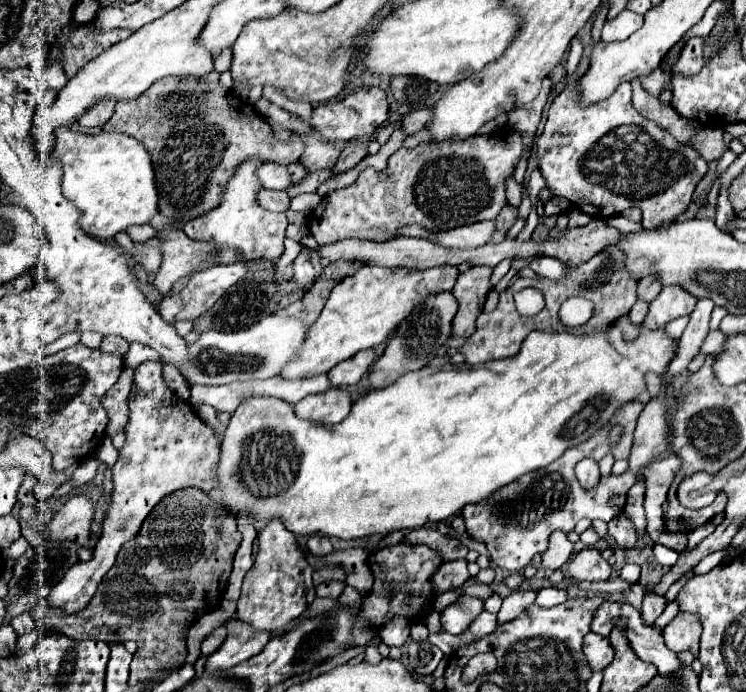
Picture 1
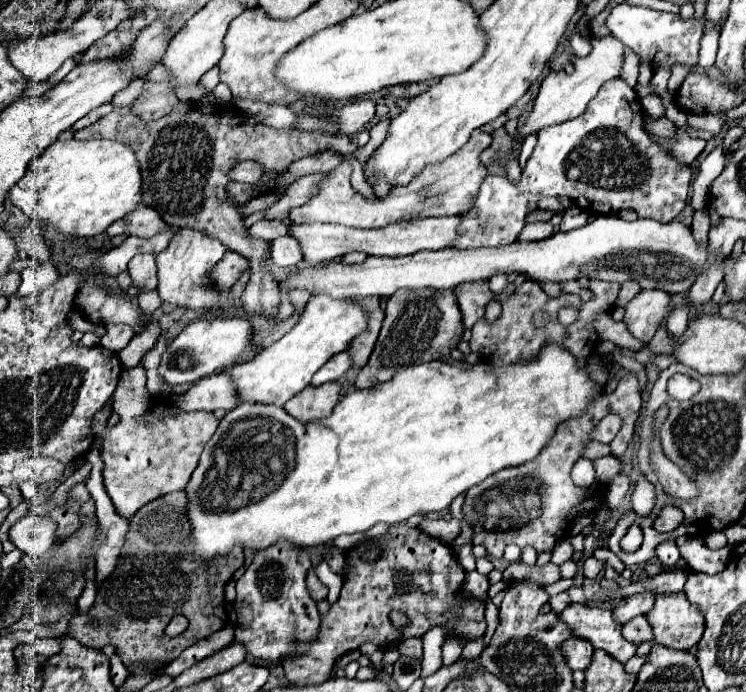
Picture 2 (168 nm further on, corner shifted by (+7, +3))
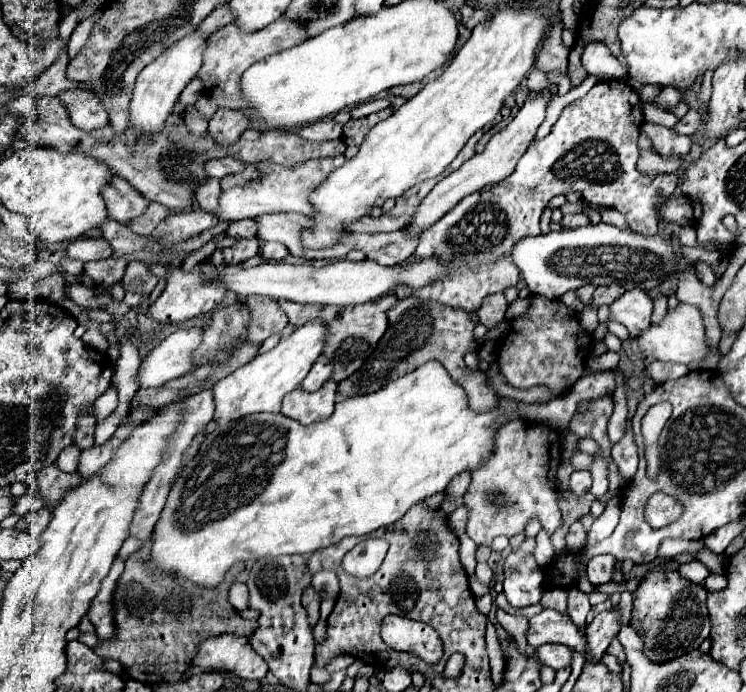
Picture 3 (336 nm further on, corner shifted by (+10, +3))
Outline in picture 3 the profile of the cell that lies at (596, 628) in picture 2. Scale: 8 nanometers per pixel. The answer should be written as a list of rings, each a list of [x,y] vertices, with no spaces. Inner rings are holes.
[[[543,610],[541,614],[529,620],[527,642],[533,648],[539,648],[541,644],[557,642],[573,650],[579,650],[583,656],[587,656],[585,654],[585,626],[577,626],[567,614],[561,614],[557,610]]]

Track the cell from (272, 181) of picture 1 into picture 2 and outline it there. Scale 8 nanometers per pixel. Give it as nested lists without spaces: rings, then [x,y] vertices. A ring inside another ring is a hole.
[[[246,160],[246,162],[238,162],[238,164],[228,172],[228,178],[234,180],[234,182],[254,184],[254,182],[260,180],[262,174],[264,174],[264,170],[260,168],[260,164],[252,162],[252,160]]]

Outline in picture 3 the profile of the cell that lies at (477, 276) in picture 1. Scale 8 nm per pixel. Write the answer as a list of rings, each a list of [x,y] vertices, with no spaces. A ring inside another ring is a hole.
[[[493,294],[485,298],[485,304],[481,304],[481,310],[475,312],[479,322],[485,324],[487,328],[495,328],[499,324],[499,320],[503,320],[507,310],[507,300],[503,294]]]

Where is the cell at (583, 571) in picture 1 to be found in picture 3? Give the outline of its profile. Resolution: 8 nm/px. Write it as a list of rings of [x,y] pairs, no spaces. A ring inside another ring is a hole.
[[[605,554],[605,556],[595,556],[589,560],[587,564],[587,576],[589,576],[589,582],[591,584],[605,584],[611,580],[611,574],[613,574],[613,568],[615,568],[615,558]]]

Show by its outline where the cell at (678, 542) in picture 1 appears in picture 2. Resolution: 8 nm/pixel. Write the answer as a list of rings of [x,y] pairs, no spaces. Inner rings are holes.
[[[680,536],[678,538],[678,550],[680,556],[688,560],[688,566],[694,572],[706,572],[706,574],[716,574],[726,568],[730,548],[720,548],[720,550],[710,550],[704,546],[704,540],[694,538],[694,536]]]

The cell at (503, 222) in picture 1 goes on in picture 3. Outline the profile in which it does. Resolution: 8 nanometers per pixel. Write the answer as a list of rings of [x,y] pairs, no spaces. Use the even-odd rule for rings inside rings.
[[[603,80],[597,82],[583,98],[569,104],[555,126],[551,128],[551,134],[543,140],[533,140],[519,160],[515,172],[491,186],[485,186],[477,190],[475,194],[465,196],[459,204],[455,204],[453,210],[449,210],[441,220],[437,220],[429,230],[421,234],[421,244],[417,246],[417,252],[409,258],[419,256],[439,256],[443,260],[455,260],[455,272],[445,278],[443,282],[431,284],[421,290],[409,290],[405,286],[399,286],[395,290],[397,298],[405,298],[409,294],[423,298],[423,300],[437,300],[445,306],[463,308],[467,312],[475,312],[483,298],[495,292],[503,292],[509,286],[515,286],[519,280],[519,270],[511,260],[495,262],[499,256],[509,254],[511,246],[523,238],[523,236],[537,236],[539,234],[539,218],[543,208],[553,196],[567,196],[571,192],[581,194],[585,202],[615,208],[625,214],[629,228],[641,234],[657,234],[659,226],[659,206],[665,202],[665,198],[671,198],[675,188],[679,186],[677,174],[657,174],[657,176],[645,176],[637,170],[639,160],[639,148],[637,148],[637,92],[625,82],[625,80]]]

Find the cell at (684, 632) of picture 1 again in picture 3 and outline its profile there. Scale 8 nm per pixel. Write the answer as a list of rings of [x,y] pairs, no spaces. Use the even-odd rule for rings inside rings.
[[[657,566],[645,574],[637,588],[637,598],[633,600],[631,624],[645,638],[645,652],[653,662],[667,662],[685,652],[697,650],[697,646],[709,636],[709,616],[705,606],[705,588],[695,586],[681,578],[677,572]]]

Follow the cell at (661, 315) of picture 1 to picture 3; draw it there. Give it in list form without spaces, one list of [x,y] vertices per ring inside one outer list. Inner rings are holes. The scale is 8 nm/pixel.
[[[633,288],[615,300],[610,308],[610,320],[621,322],[633,338],[651,326],[653,300],[645,290]]]

